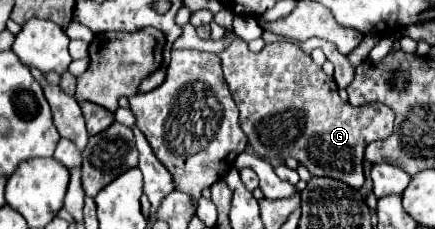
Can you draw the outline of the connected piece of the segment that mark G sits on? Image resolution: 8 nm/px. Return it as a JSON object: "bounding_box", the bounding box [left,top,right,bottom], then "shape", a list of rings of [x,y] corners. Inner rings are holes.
{"bounding_box":[219,38,393,188],"shape":[[[233,38],[231,44],[219,52],[221,66],[225,80],[229,84],[231,96],[241,112],[239,122],[243,132],[249,138],[249,146],[259,158],[273,160],[275,156],[279,160],[285,160],[293,156],[295,160],[303,162],[313,176],[331,176],[337,178],[351,188],[363,186],[363,150],[369,142],[387,138],[393,132],[393,110],[385,104],[369,104],[355,108],[351,104],[345,104],[337,94],[337,84],[333,76],[327,76],[309,54],[305,54],[297,44],[293,42],[273,42],[267,44],[261,52],[253,54],[247,48],[247,42]]]}

